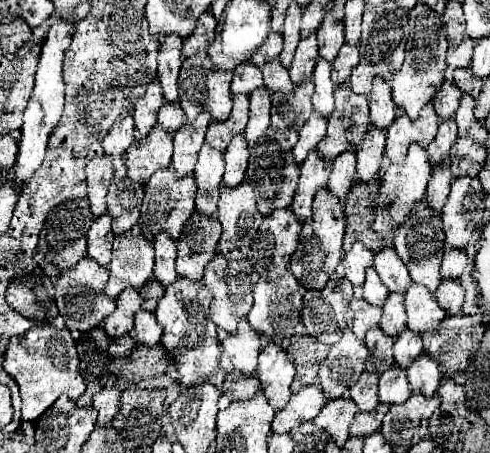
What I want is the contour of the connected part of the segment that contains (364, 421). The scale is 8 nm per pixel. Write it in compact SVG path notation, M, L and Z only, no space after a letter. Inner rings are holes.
M379 403L377 409L369 411L369 413L357 413L357 417L351 423L351 437L367 437L369 433L375 433L381 427L381 421L385 417L385 413L389 411L389 405Z

